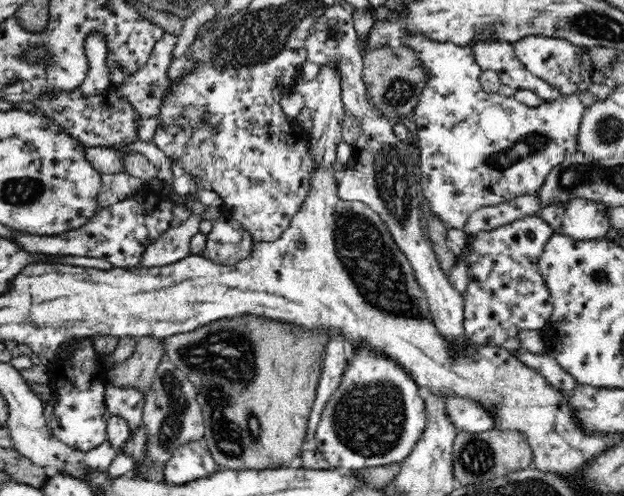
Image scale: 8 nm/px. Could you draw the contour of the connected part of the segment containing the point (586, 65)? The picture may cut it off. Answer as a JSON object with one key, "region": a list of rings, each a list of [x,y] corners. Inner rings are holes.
{"region":[[[526,36],[513,43],[517,58],[526,66],[526,69],[536,75],[545,78],[550,85],[557,86],[564,95],[580,94],[587,91],[593,83],[592,74],[594,66],[585,48],[578,47],[566,40],[558,40],[554,37]]]}

